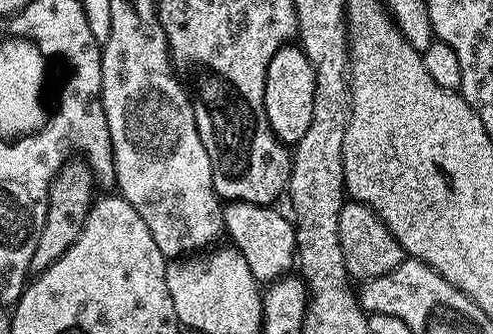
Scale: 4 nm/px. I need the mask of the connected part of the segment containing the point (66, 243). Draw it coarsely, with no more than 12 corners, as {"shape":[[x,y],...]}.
{"shape":[[70,156],[49,184],[49,206],[30,274],[47,271],[73,246],[95,178]]}

